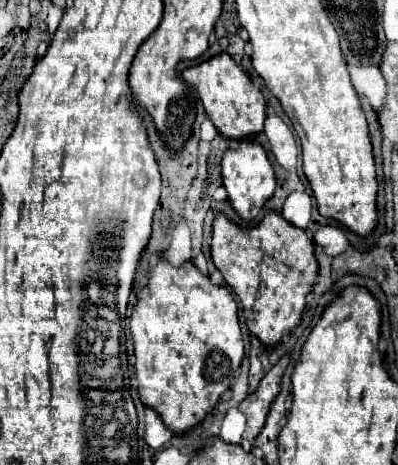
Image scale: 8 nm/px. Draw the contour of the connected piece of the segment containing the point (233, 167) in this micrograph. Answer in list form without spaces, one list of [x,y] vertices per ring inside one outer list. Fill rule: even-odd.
[[[241,141],[239,149],[225,151],[223,161],[221,161],[221,179],[223,179],[223,187],[227,191],[227,199],[231,207],[237,211],[237,215],[243,221],[255,219],[261,207],[265,205],[265,201],[275,191],[275,171],[267,157],[267,151],[259,143]]]

